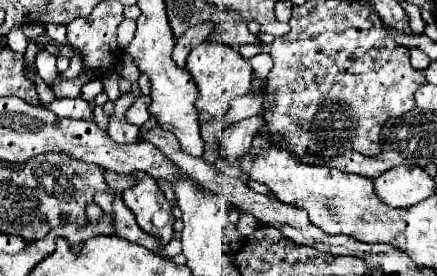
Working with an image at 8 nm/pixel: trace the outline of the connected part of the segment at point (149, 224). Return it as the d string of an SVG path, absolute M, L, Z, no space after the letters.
M134 172L134 176L142 176L142 180L134 188L128 188L122 198L134 212L138 226L162 244L168 244L174 238L172 226L176 220L172 216L172 206L152 176L144 172Z

